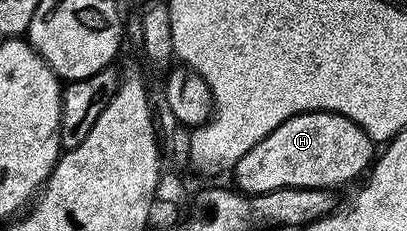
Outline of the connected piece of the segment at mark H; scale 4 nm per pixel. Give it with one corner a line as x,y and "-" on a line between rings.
330,111
302,112
286,119
237,160
232,169
235,187
246,195
286,188
339,189
371,167
376,146
366,131
346,115

